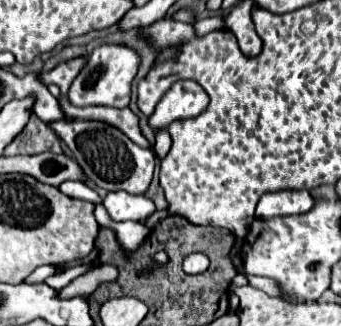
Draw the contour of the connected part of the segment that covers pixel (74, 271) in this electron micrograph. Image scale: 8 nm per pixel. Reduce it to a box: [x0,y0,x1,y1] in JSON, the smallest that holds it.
[44,263,91,291]

